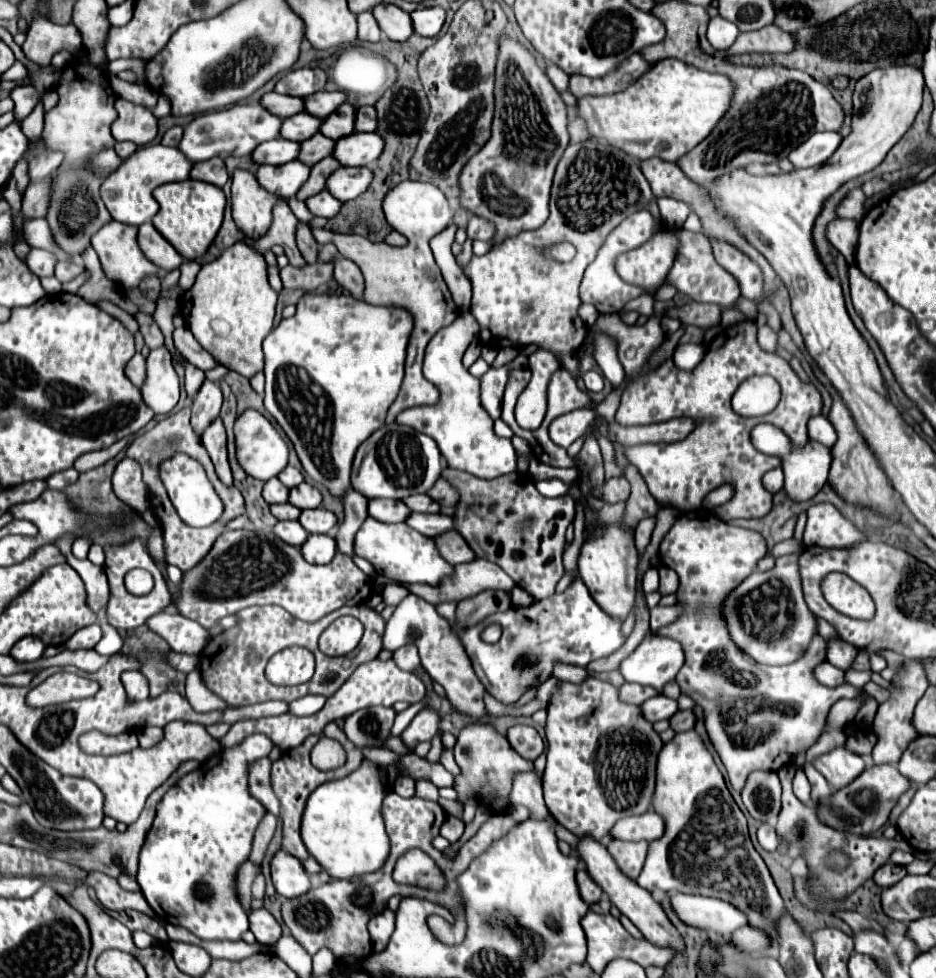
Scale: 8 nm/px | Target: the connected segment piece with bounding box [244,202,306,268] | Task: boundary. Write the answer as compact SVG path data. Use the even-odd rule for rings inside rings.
M282 202L282 204L278 204L278 208L274 208L274 222L272 222L268 234L258 240L244 238L244 242L250 248L256 248L260 254L268 252L274 244L280 244L288 256L290 266L304 268L306 260L302 258L302 254L296 246L296 226L298 226L298 218L292 214L288 204Z

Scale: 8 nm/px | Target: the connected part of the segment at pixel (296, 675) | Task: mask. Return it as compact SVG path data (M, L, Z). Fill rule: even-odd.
M302 646L280 650L268 662L265 676L272 684L304 684L314 674L314 656Z

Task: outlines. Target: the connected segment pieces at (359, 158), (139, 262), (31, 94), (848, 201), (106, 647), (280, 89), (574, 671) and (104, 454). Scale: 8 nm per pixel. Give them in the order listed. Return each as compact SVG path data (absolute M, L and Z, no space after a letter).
M356 132L336 140L332 156L342 166L368 166L384 148L384 140L376 132Z
M112 220L110 224L102 226L94 236L92 236L92 248L96 250L96 254L100 256L100 262L102 262L102 270L106 272L106 276L110 276L112 282L116 284L122 284L122 288L134 288L140 284L140 280L146 276L146 274L158 274L160 278L166 276L164 270L156 268L154 264L150 264L150 260L146 260L146 256L142 256L140 248L138 248L138 242L136 242L136 226L128 226L128 224L122 224L122 222L116 222Z
M22 86L22 88L14 88L10 92L10 98L14 100L14 120L24 120L34 106L38 104L38 92L34 86Z
M854 188L846 194L846 198L838 206L838 216L864 216L864 192L862 188Z
M100 610L100 612L98 612L98 624L100 624L104 636L102 636L102 640L96 644L94 650L96 650L98 654L106 654L106 656L120 652L120 648L122 648L122 638L118 636L118 632L116 632L114 628L110 628L110 624L108 624L108 620L106 620L106 610Z
M300 68L300 70L292 70L292 72L284 74L276 82L274 92L304 98L304 96L310 96L310 94L322 90L324 84L326 84L326 74L320 68L316 68L316 70Z
M558 662L554 666L554 672L552 672L558 680L570 680L570 682L582 682L586 678L586 668L578 668L578 666L568 666L564 668L562 662Z
M122 438L122 440L118 440L116 444L112 444L112 446L108 446L108 448L82 454L82 456L74 462L74 468L76 468L78 472L88 472L88 470L92 470L92 468L98 468L100 464L108 462L110 458L114 458L120 450L124 450L126 444L128 444L128 438Z

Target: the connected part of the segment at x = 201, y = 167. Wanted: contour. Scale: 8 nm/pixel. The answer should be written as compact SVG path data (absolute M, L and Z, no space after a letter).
M210 158L204 162L196 162L190 170L190 178L210 182L210 184L216 184L222 188L228 182L228 172L226 172L222 158Z

